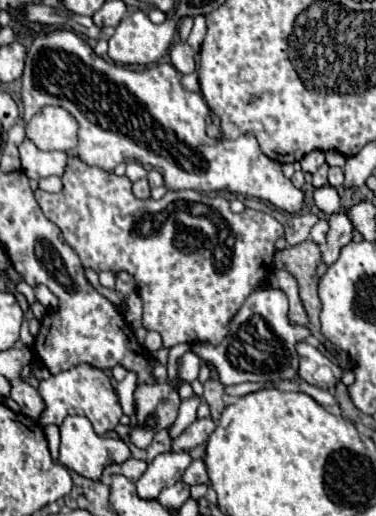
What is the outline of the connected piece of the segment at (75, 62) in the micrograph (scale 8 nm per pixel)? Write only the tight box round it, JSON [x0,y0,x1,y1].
[23,30,303,212]

